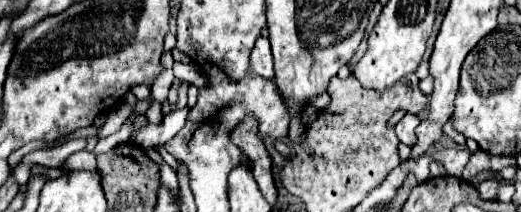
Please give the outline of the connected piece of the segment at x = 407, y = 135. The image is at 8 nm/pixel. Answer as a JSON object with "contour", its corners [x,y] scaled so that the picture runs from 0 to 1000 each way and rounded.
{"contour":[[[779,538],[764,585],[760,585],[760,632],[764,632],[764,660],[772,679],[783,679],[791,689],[798,670],[798,642],[795,642],[795,613],[798,594],[806,585],[806,557],[798,538]]]}

